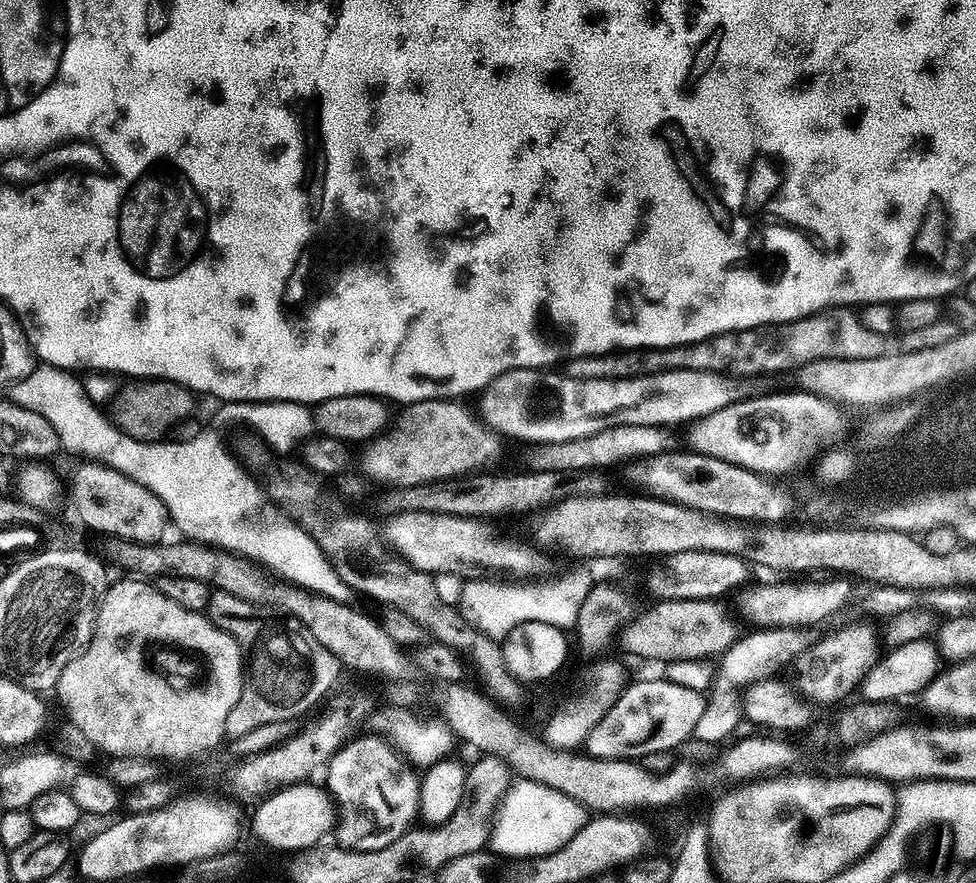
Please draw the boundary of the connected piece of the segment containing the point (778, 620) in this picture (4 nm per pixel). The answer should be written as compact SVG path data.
M832 576L823 580L826 581L756 586L747 594L744 606L759 627L813 626L848 605L854 594L853 581L849 577Z

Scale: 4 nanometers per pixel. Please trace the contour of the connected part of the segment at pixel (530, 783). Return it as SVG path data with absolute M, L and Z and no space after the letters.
M517 779L504 795L504 800L496 813L490 837L490 848L499 857L548 855L558 850L558 847L556 847L556 836L560 836L560 840L564 840L564 836L569 836L570 839L574 838L585 824L585 821L586 810L574 798L570 798L545 784L539 784L533 780Z

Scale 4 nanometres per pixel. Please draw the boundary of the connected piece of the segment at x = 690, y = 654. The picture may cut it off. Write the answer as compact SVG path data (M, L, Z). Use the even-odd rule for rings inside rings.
M665 600L657 601L645 614L640 613L623 629L620 636L622 648L633 651L640 660L674 662L700 662L713 659L729 650L739 639L740 630L734 616L727 612L720 600Z

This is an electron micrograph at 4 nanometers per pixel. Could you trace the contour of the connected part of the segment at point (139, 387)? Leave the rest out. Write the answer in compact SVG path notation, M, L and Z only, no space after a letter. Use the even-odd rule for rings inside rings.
M140 378L135 382L125 384L128 385L119 389L114 405L111 407L111 410L113 410L110 411L110 416L123 432L130 434L130 438L153 442L163 441L175 433L172 431L183 420L190 419L192 411L196 408L197 393L173 380L146 380Z

